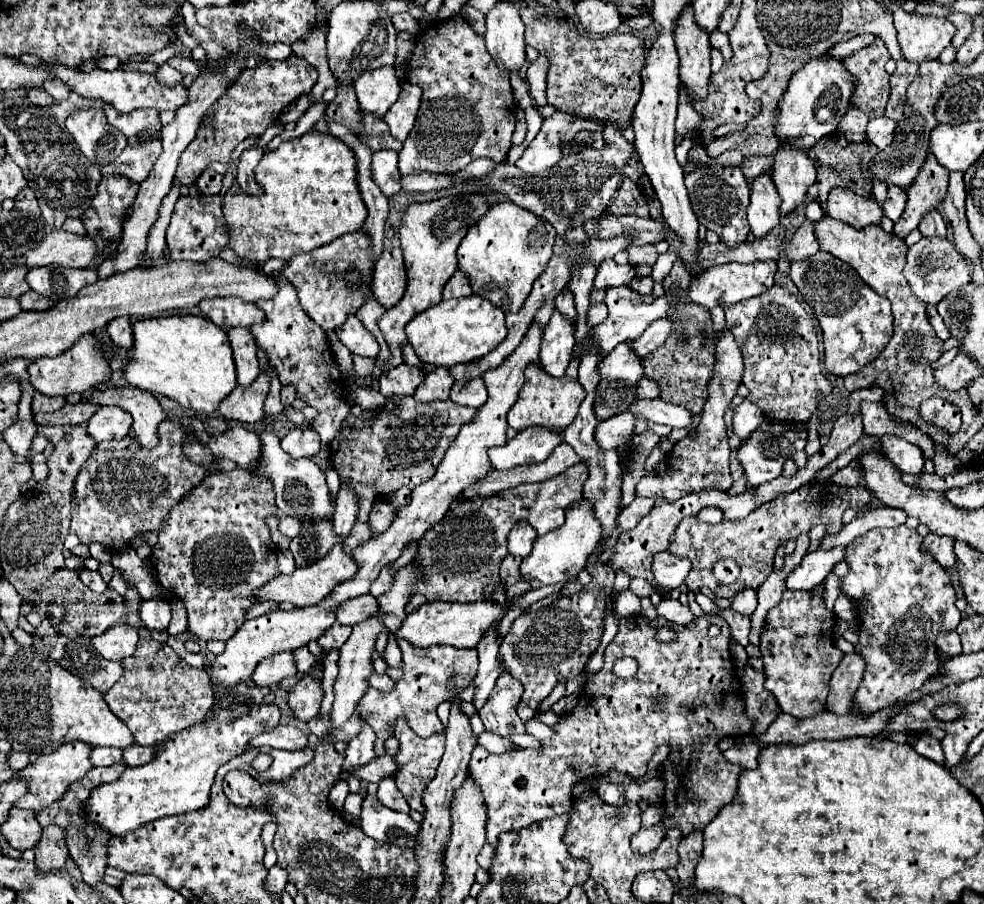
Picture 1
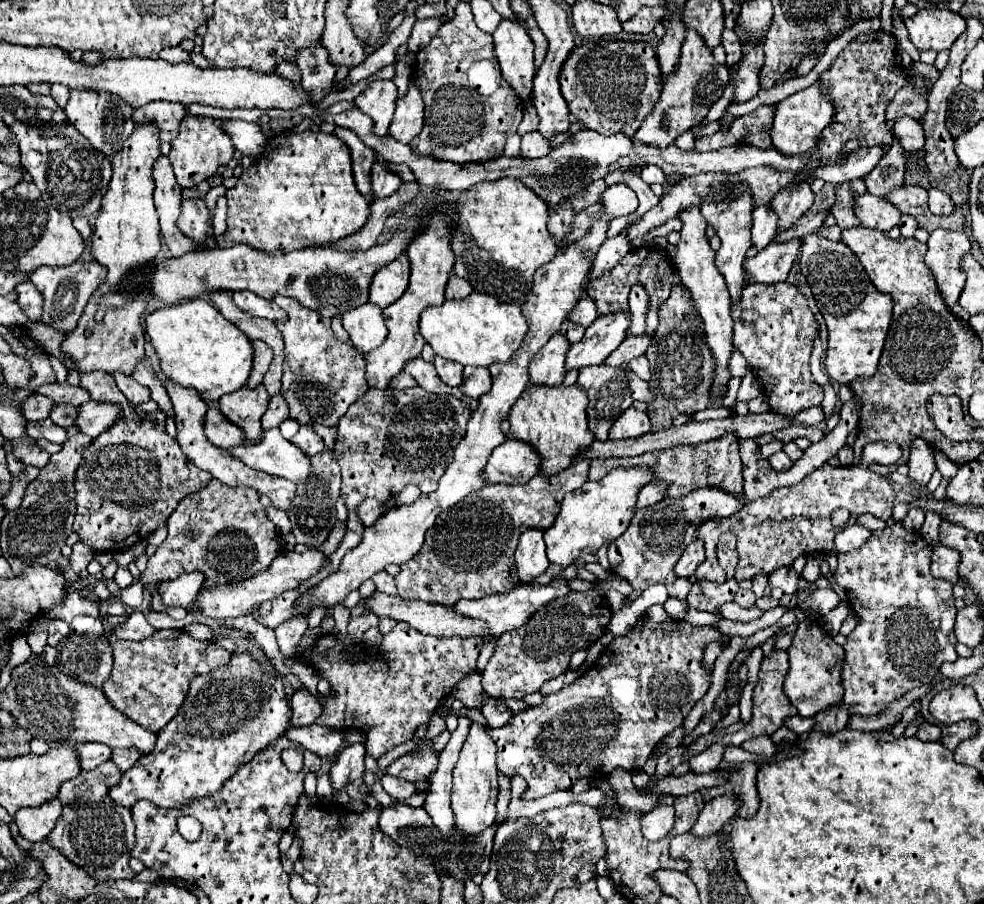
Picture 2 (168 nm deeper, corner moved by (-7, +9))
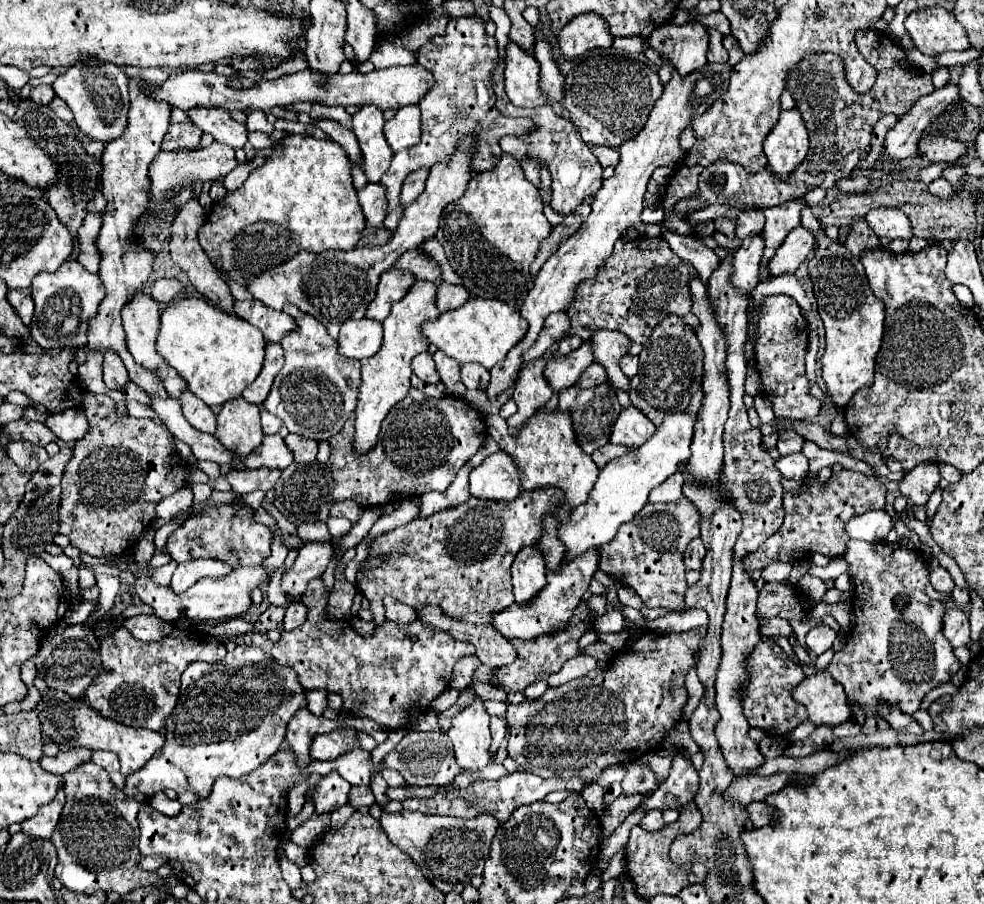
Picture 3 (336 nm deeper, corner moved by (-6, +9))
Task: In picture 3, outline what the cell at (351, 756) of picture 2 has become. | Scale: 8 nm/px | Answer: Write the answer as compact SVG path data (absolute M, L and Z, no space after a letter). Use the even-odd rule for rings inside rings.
M330 772L316 786L316 792L314 792L316 812L320 814L332 812L344 806L348 802L348 792L350 792L350 784L338 772Z

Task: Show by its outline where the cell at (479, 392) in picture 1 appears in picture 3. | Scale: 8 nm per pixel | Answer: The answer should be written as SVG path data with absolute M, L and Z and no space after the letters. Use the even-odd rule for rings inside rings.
M464 364L460 372L468 390L486 390L490 384L490 372L482 364Z

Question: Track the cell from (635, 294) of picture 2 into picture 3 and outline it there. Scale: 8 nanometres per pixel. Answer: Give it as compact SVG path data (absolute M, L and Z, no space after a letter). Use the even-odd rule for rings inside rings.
M612 330L596 332L592 336L592 344L594 344L596 362L600 362L606 368L610 382L620 390L630 392L630 378L626 378L620 368L620 360L628 354L628 348L632 344L626 338L626 334L612 332Z

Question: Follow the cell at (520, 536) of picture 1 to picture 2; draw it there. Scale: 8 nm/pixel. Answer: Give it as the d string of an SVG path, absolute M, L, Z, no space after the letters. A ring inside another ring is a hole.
M529 528L521 534L519 546L515 550L515 564L521 584L529 584L533 578L541 576L549 568L541 530Z

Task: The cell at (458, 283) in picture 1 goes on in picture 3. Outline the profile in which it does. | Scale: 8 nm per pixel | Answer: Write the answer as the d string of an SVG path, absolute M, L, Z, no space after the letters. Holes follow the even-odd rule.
M440 282L436 306L438 306L440 312L448 312L448 310L454 310L454 308L460 308L468 298L470 298L470 292L464 286Z

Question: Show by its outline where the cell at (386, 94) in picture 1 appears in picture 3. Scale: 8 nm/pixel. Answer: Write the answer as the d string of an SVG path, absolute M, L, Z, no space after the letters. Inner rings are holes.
M366 104L352 118L352 132L356 134L362 148L362 170L370 182L380 182L394 156L384 138L384 112Z

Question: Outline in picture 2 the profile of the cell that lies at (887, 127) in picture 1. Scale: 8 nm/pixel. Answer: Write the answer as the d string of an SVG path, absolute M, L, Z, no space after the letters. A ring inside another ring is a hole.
M899 118L899 120L895 120L895 124L893 124L893 132L895 132L895 138L901 142L901 146L903 146L907 152L923 150L925 134L923 134L923 126L921 126L919 120Z

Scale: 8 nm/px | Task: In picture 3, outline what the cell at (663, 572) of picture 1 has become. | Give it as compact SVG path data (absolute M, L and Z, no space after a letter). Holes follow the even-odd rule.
M694 538L686 552L684 552L684 566L686 568L692 568L692 570L700 570L702 568L702 558L706 556L706 548L704 548L704 542L700 538Z

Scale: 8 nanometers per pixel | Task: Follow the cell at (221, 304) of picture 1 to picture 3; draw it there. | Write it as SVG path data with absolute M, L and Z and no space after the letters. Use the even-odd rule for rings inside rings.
M244 300L234 304L234 312L256 326L268 342L280 342L282 336L290 330L294 330L294 320L286 312L272 310L270 306L258 302L258 300Z

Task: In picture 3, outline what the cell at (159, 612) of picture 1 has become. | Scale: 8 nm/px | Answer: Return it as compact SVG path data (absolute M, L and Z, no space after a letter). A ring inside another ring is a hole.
M190 560L180 564L172 576L172 592L186 592L192 588L202 576L226 576L230 568L218 560Z

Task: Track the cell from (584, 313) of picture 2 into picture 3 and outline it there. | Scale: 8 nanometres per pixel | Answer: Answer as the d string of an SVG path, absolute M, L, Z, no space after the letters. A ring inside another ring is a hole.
M554 312L546 318L546 324L536 340L536 344L526 352L524 360L534 360L540 358L554 342L558 342L562 336L566 336L570 332L570 316L568 312Z

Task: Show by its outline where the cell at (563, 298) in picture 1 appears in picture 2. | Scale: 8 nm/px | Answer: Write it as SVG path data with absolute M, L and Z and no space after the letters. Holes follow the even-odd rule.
M565 322L563 328L561 328L561 334L569 340L569 344L579 342L579 340L583 338L583 332L585 332L583 326L575 326L575 324L571 324L571 322Z

